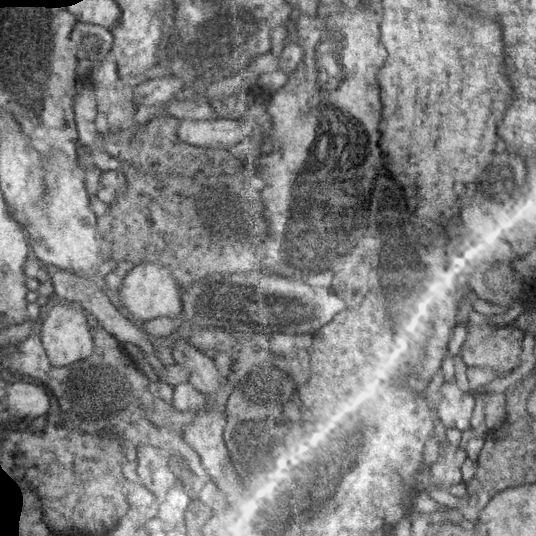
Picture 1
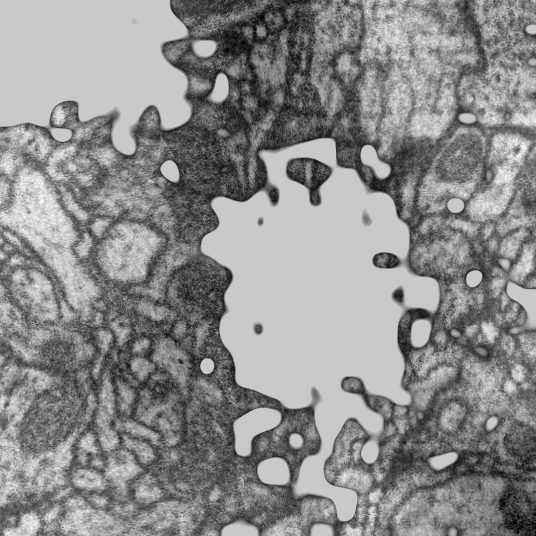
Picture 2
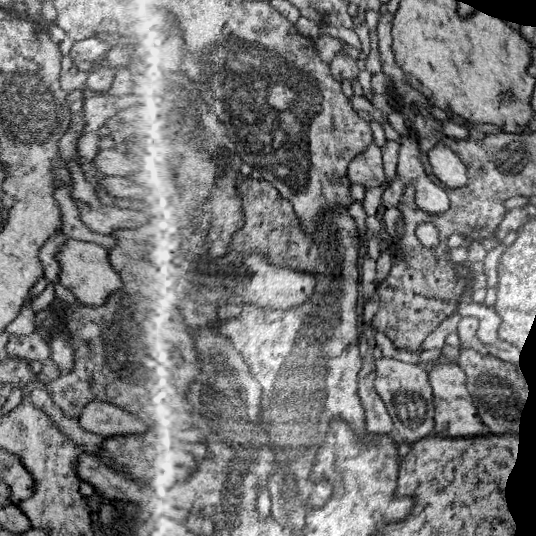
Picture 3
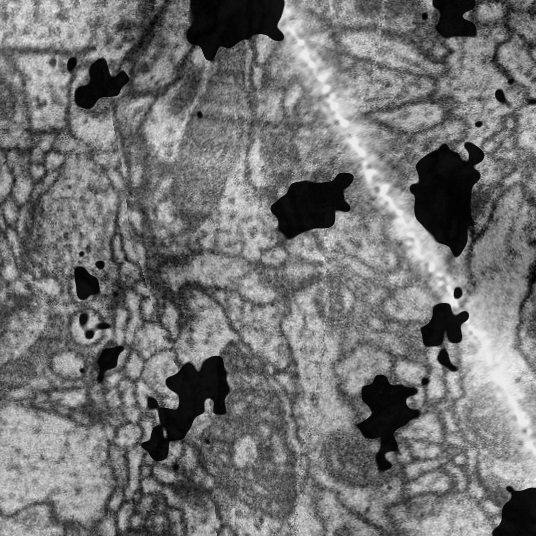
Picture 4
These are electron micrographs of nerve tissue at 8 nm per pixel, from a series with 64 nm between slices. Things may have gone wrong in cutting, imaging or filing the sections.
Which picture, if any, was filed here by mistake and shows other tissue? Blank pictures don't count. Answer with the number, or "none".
none

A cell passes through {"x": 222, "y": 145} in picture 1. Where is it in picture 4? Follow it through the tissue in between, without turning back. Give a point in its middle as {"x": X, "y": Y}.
{"x": 415, "y": 117}

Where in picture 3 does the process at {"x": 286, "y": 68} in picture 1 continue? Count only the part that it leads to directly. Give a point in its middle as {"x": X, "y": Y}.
{"x": 201, "y": 525}

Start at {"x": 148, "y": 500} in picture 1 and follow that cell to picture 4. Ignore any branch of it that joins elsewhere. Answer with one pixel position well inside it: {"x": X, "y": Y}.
{"x": 434, "y": 482}

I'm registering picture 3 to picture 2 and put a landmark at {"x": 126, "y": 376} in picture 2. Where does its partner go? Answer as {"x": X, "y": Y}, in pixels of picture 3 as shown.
{"x": 93, "y": 151}

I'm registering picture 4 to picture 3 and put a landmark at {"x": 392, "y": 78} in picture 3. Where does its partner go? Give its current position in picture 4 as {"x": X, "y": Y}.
{"x": 116, "y": 438}

